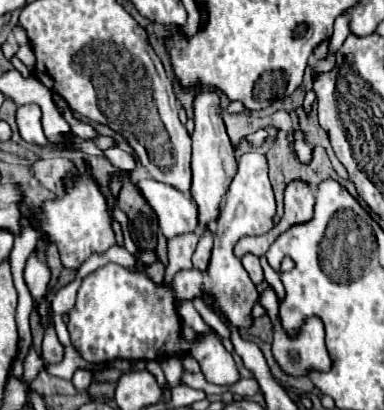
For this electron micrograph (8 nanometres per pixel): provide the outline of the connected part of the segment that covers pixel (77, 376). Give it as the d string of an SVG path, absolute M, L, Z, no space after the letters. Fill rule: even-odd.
M78 369L72 377L72 385L78 389L78 391L84 391L92 385L92 371L86 371L86 369Z

